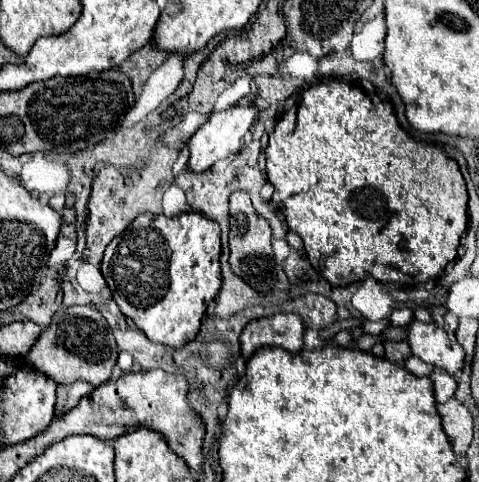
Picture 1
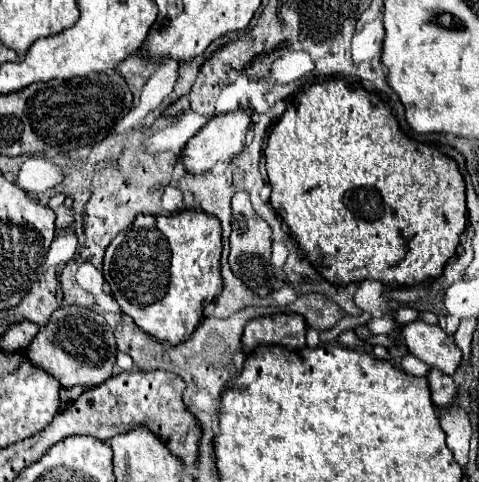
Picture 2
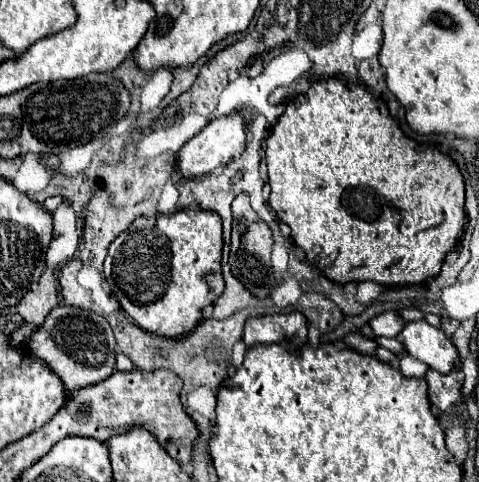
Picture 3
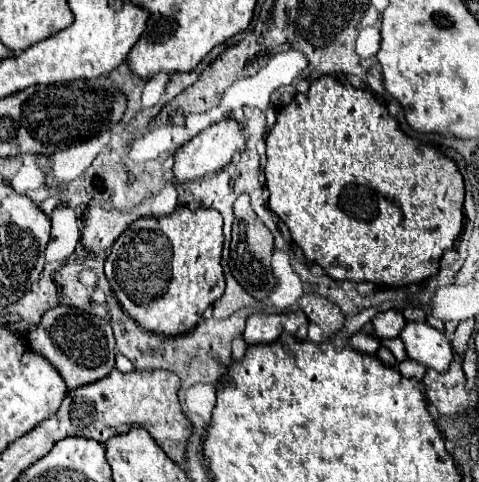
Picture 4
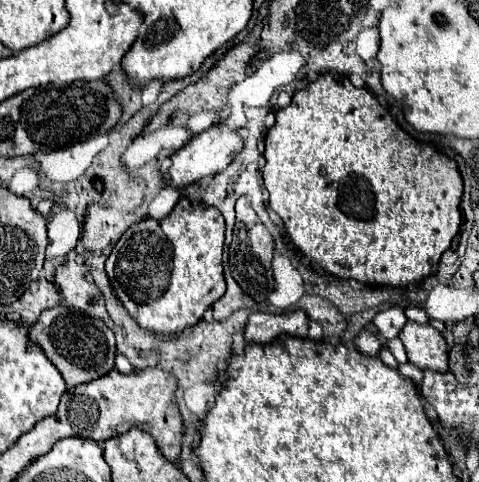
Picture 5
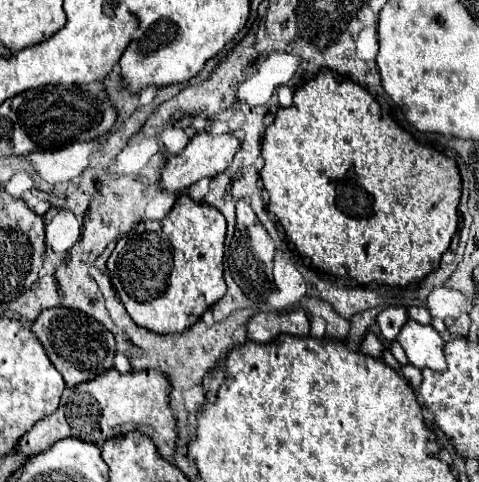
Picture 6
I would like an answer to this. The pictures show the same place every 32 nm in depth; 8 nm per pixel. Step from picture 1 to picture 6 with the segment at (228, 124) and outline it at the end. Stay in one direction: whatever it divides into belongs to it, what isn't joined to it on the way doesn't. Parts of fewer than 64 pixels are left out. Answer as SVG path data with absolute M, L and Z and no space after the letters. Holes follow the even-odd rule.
M200 132L188 142L188 146L180 154L168 158L168 166L162 170L160 186L166 192L180 194L186 188L190 188L194 182L198 182L200 178L212 178L212 176L224 172L228 168L228 164L232 164L232 158L238 150L240 150L240 140L232 132L222 132L222 134Z

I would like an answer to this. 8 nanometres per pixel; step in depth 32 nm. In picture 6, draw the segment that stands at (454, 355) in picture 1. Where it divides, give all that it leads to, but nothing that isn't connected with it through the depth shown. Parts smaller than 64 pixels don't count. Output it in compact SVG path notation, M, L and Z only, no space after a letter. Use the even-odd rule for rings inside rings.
M408 320L398 334L398 340L410 364L414 364L416 368L430 368L436 372L446 370L444 340L432 326L422 326L414 320Z

